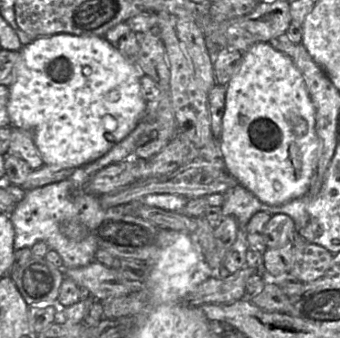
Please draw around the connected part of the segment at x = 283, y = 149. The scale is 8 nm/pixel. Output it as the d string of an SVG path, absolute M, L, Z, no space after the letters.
M269 42L253 44L244 52L239 69L226 86L225 112L218 148L227 168L239 184L261 202L281 205L309 191L318 147L315 108L293 59L273 48Z

